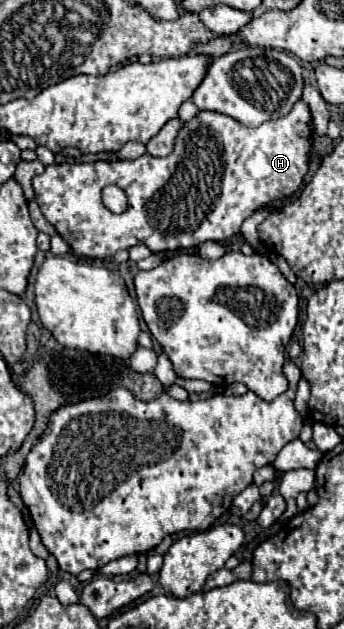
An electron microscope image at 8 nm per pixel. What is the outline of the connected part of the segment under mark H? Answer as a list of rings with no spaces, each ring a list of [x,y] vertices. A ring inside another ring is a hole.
[[[304,100],[296,102],[290,114],[260,124],[258,128],[248,128],[230,116],[220,112],[200,112],[192,120],[184,122],[172,154],[156,158],[145,153],[136,160],[114,160],[114,162],[90,162],[90,164],[50,164],[46,170],[34,178],[32,186],[36,192],[36,202],[44,218],[58,230],[58,234],[68,242],[72,252],[84,258],[106,258],[114,256],[118,250],[128,250],[138,242],[156,252],[170,252],[180,248],[194,248],[202,242],[214,240],[222,242],[240,232],[242,222],[262,208],[264,204],[292,196],[304,174],[308,172],[308,152],[312,138],[312,118],[310,108]],[[108,184],[116,184],[128,196],[128,208],[122,214],[110,212],[102,204],[102,190]]]

